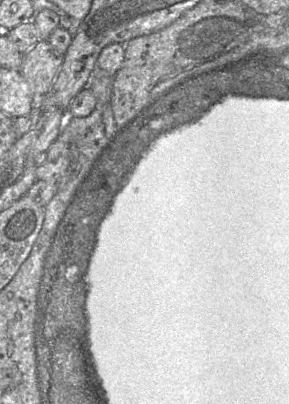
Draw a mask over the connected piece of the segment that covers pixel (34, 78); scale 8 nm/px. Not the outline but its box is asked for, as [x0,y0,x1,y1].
[20,39,63,97]

